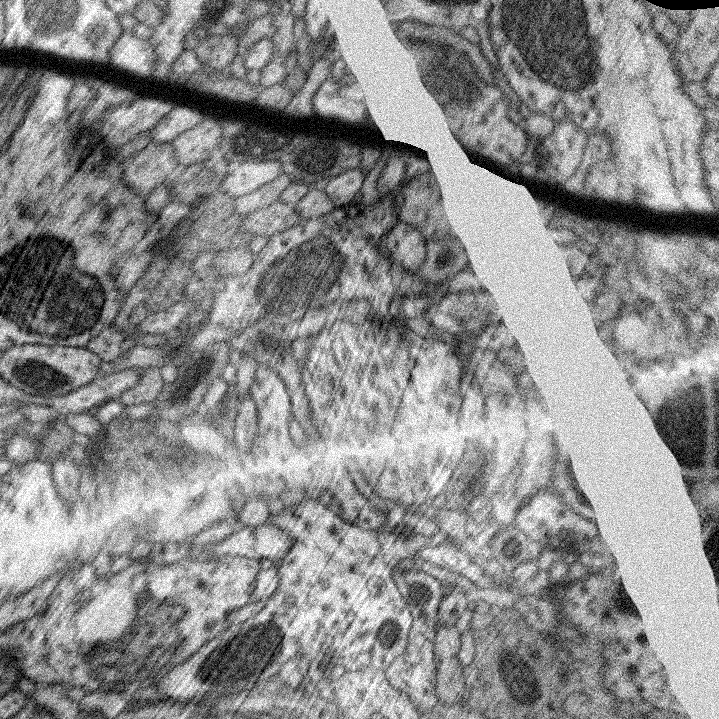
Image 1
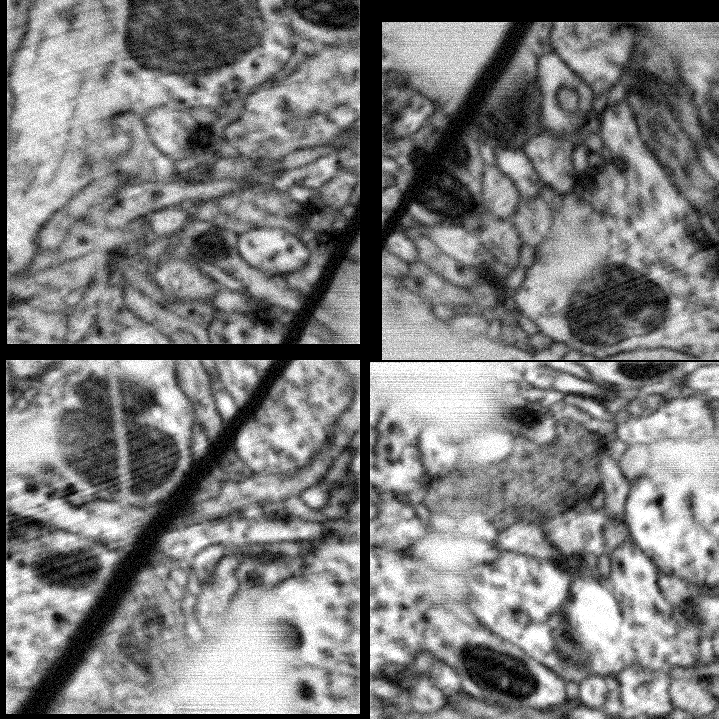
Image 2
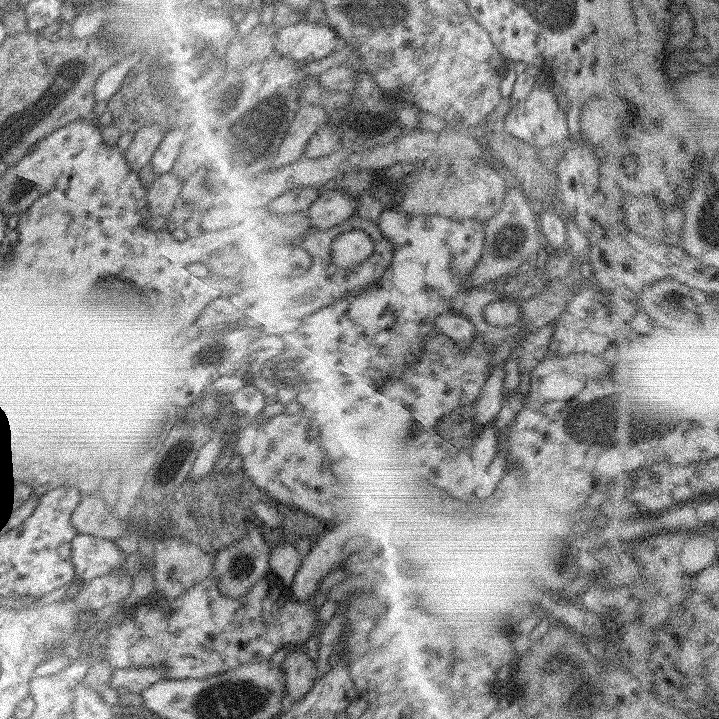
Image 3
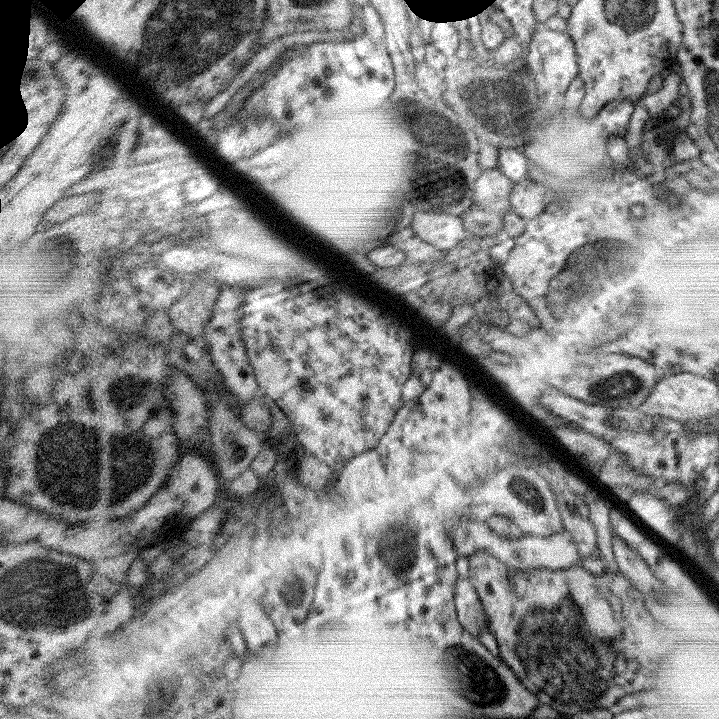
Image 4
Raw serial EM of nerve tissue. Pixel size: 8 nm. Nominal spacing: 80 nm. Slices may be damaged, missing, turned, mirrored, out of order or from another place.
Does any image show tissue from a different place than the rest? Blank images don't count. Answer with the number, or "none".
none

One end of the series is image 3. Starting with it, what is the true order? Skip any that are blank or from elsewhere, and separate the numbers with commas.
3, 2, 1, 4

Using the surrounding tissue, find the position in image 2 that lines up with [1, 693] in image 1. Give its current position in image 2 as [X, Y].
[688, 686]

